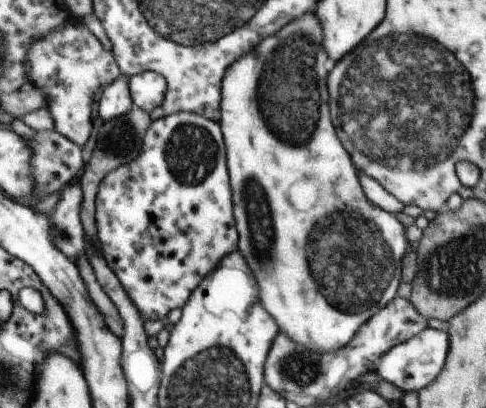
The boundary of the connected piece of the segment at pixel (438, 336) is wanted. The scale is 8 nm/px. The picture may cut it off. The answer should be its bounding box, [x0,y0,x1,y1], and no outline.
[375,327,449,392]

